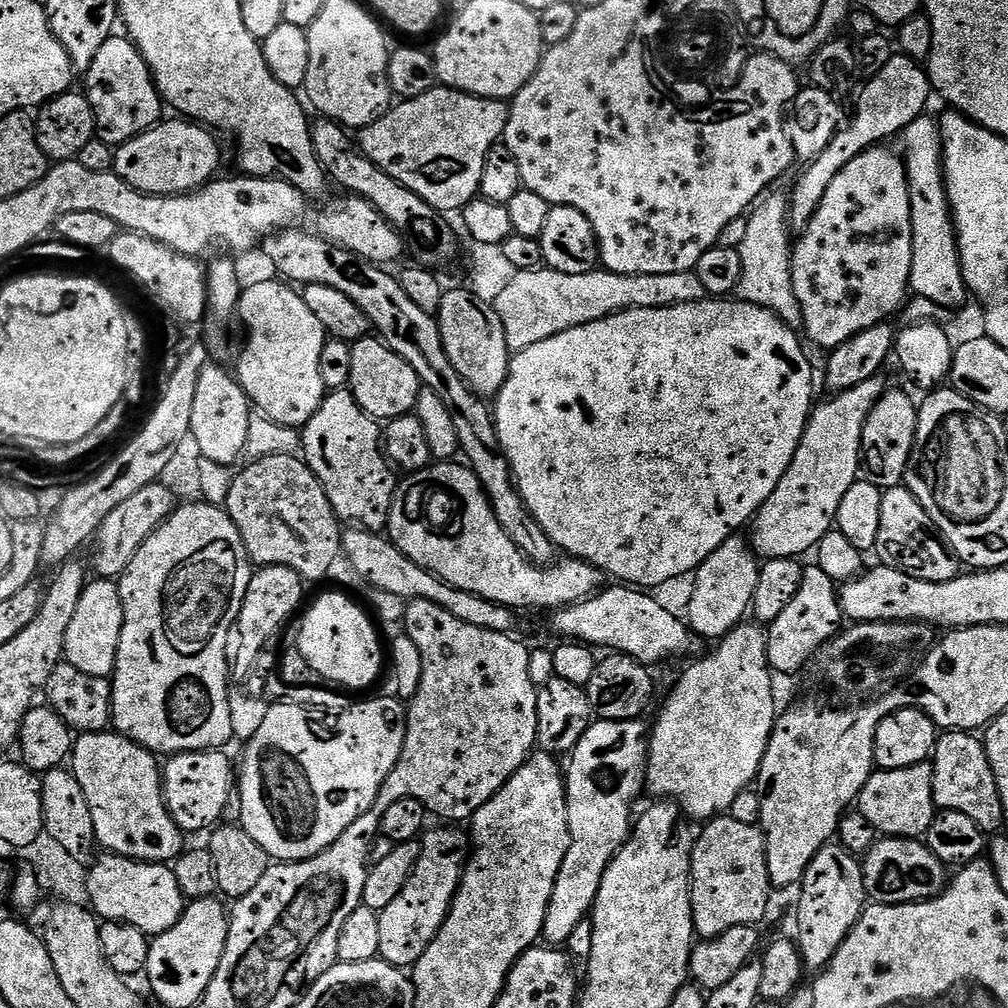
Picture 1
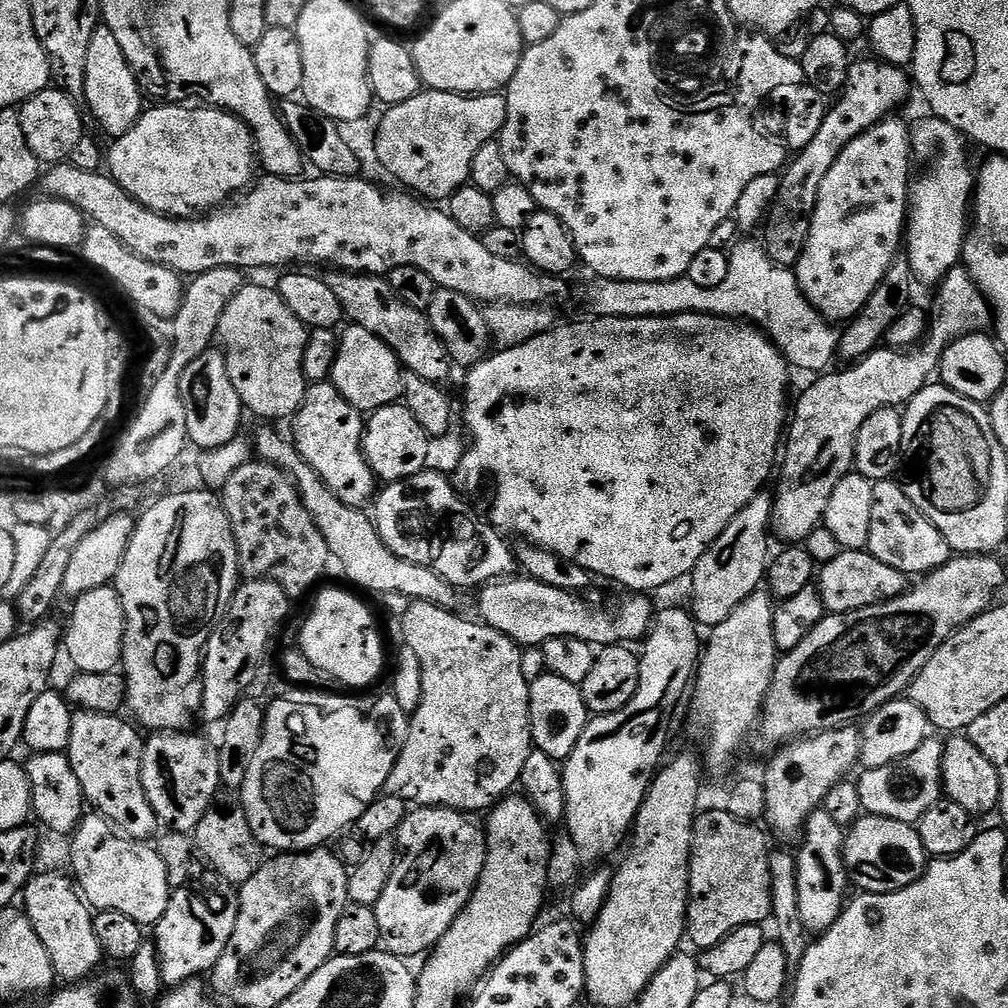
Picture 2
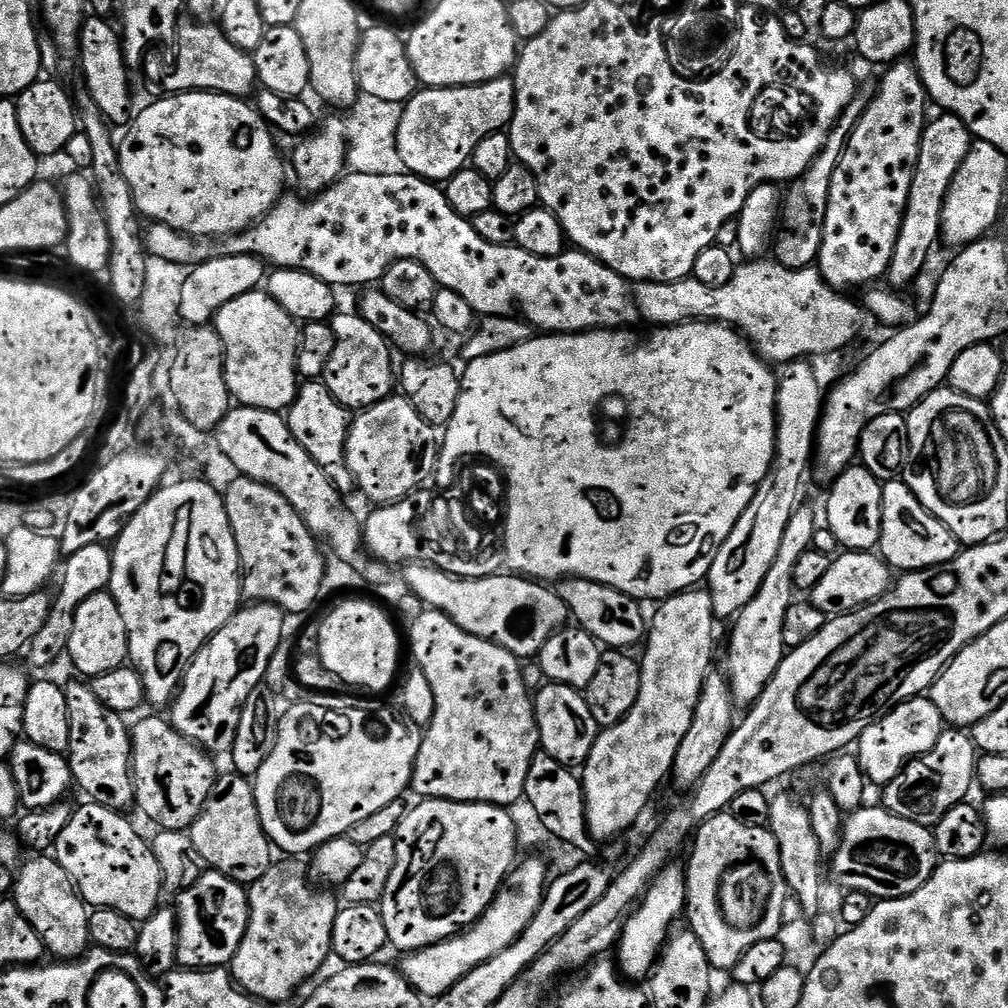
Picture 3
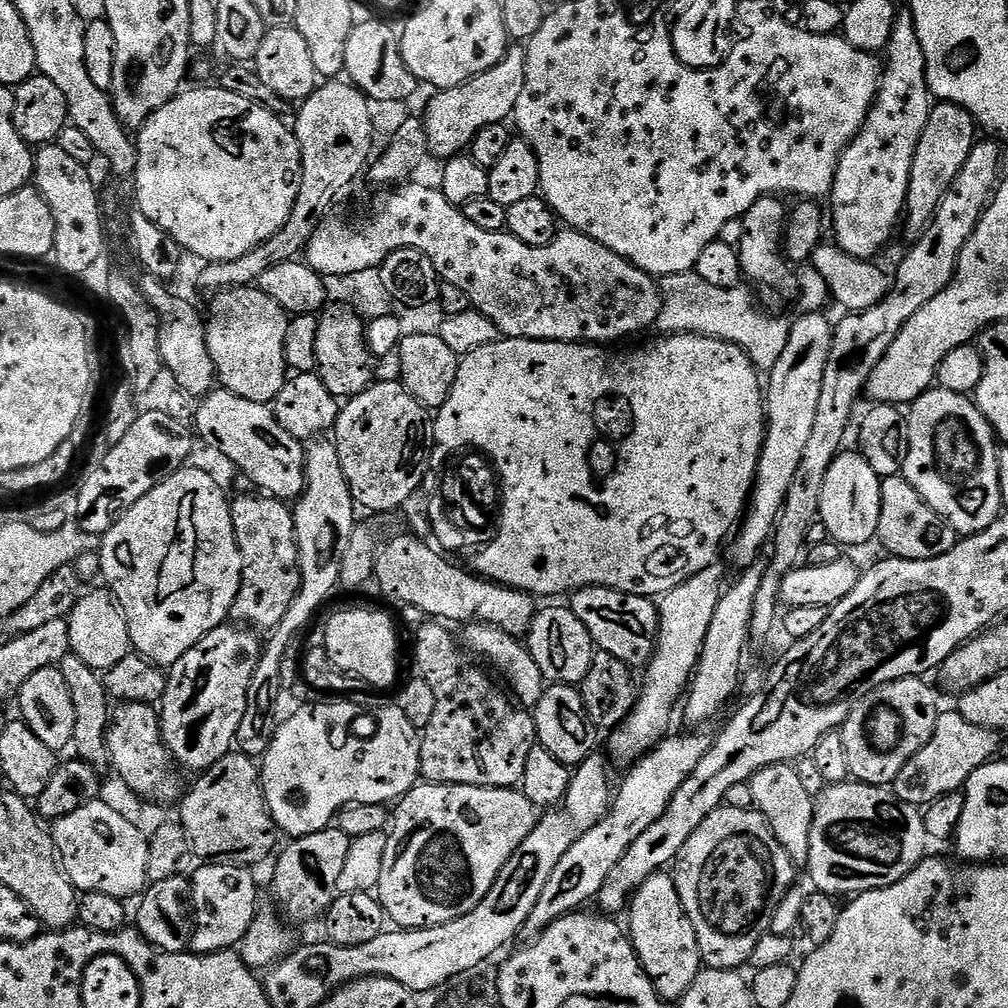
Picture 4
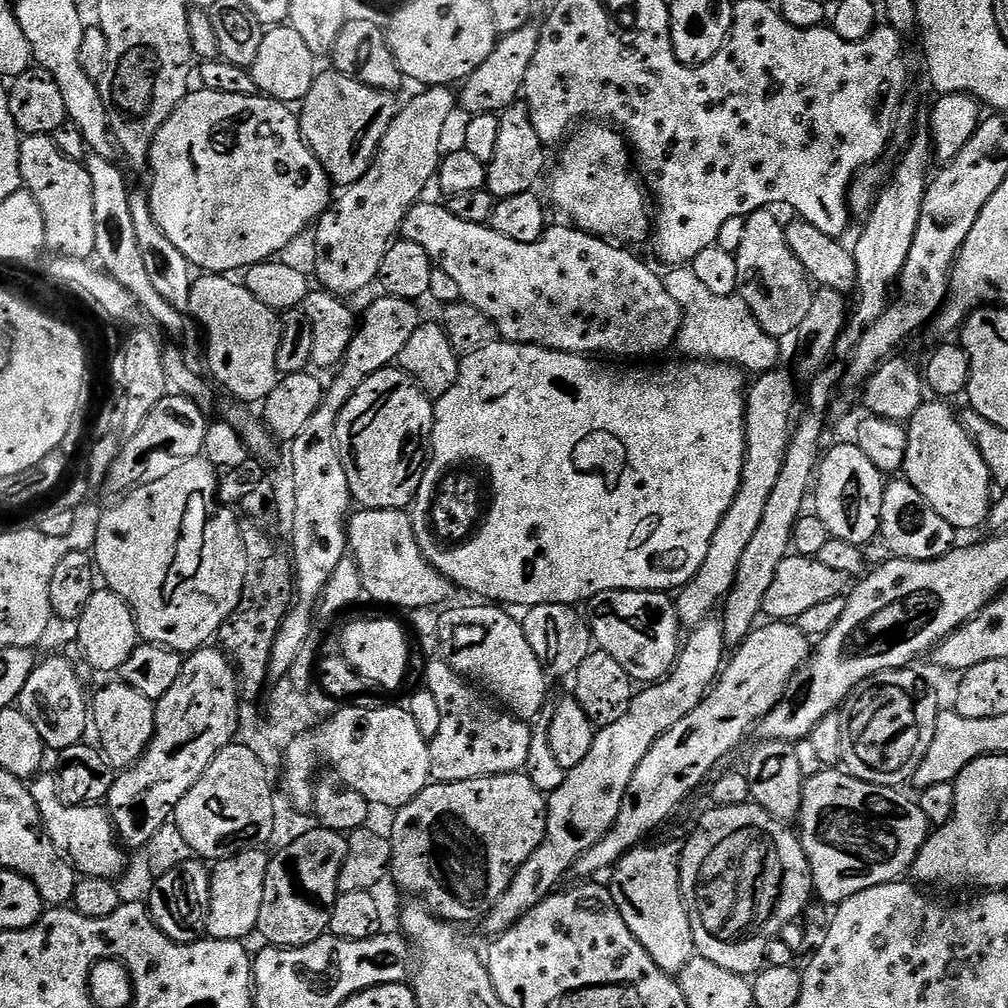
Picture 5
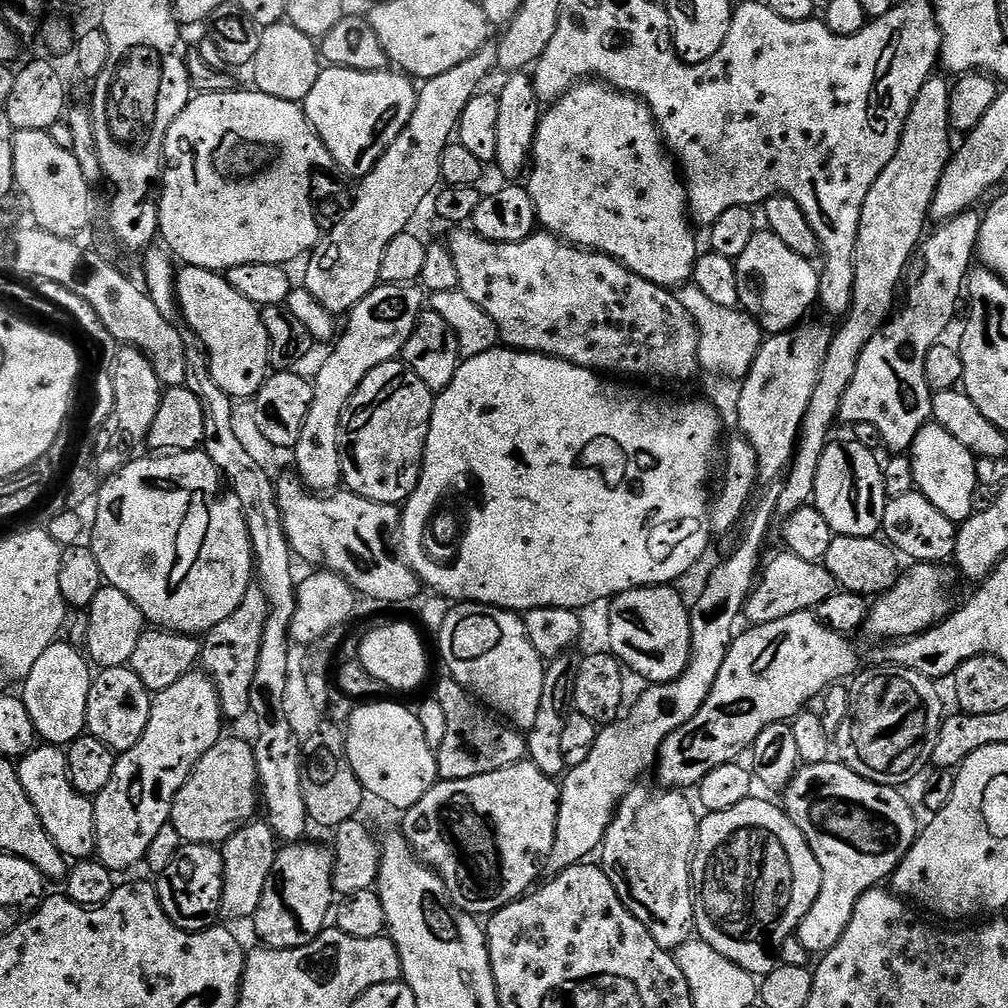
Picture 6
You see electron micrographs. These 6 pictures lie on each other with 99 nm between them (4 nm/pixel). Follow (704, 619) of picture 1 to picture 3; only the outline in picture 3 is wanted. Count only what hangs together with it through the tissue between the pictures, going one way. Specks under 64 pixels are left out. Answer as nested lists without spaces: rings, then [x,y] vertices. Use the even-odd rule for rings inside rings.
[[[793,360],[779,369],[776,381],[776,448],[772,468],[756,488],[756,497],[746,506],[726,542],[717,548],[708,565],[706,591],[717,617],[735,617],[758,592],[762,578],[766,578],[766,570],[770,570],[778,554],[782,534],[797,510],[800,483],[814,454],[815,430],[822,415],[820,380],[808,364],[811,363]]]

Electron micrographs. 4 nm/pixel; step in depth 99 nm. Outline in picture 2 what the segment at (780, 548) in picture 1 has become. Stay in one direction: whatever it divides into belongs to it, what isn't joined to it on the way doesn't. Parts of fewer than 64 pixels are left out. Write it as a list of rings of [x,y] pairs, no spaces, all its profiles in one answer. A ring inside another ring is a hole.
[[[966,267],[951,268],[940,281],[938,291],[940,293],[936,296],[936,309],[931,309],[930,312],[928,334],[919,343],[903,350],[896,346],[881,346],[863,360],[857,360],[848,366],[845,372],[832,370],[813,379],[816,381],[801,394],[800,401],[797,404],[795,401],[794,411],[786,428],[786,447],[782,452],[782,467],[779,469],[780,485],[774,491],[770,525],[771,531],[775,535],[777,532],[784,542],[807,541],[812,531],[823,525],[826,506],[830,506],[830,494],[834,494],[834,486],[838,486],[838,482],[842,482],[842,478],[853,471],[858,430],[862,430],[862,422],[866,422],[866,418],[870,418],[870,414],[880,408],[907,405],[914,394],[923,390],[937,375],[942,354],[951,344],[958,338],[987,329],[987,324],[989,327],[993,323],[992,306]]]

